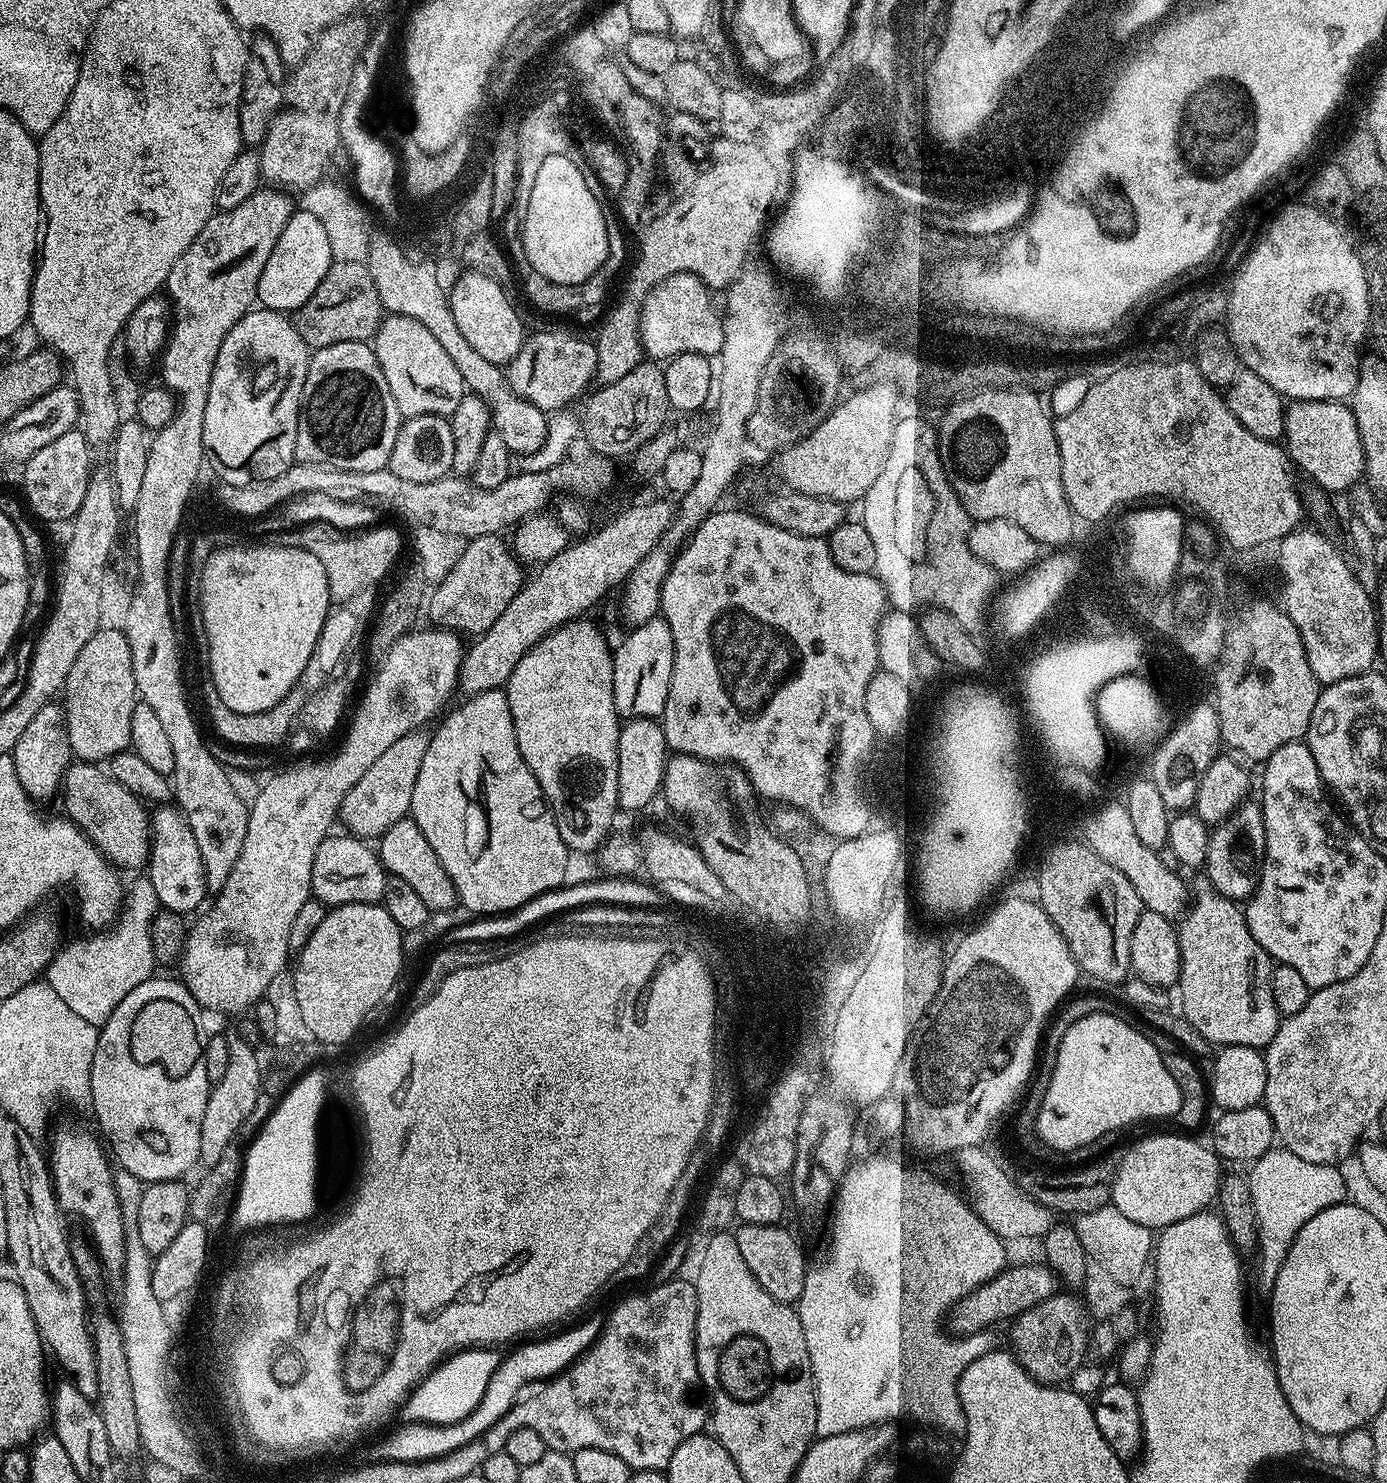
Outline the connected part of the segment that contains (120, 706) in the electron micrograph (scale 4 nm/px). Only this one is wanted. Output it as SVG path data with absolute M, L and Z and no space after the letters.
M101 626L96 633L82 646L82 654L74 658L74 666L70 666L70 674L62 689L62 707L64 709L64 725L68 728L68 741L72 747L72 755L77 761L108 762L117 752L129 751L132 735L130 734L130 718L138 703L138 693L134 682L134 666L130 658L128 639L119 627Z

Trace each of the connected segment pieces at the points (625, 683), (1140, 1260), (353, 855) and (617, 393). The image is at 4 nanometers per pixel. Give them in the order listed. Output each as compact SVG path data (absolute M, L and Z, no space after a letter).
M657 618L631 629L627 634L629 636L620 645L615 645L612 657L617 717L625 721L663 717L674 670L674 638L670 634L670 626L663 618Z
M1111 1204L1104 1205L1096 1211L1079 1213L1076 1229L1084 1253L1091 1255L1104 1272L1112 1274L1127 1287L1135 1285L1136 1280L1147 1271L1153 1250L1154 1234L1140 1223L1132 1222Z
M329 834L314 854L312 896L329 906L342 904L380 904L389 877L379 855L367 848L363 839L351 834Z
M642 362L618 378L618 382L600 384L597 389L592 397L589 395L583 401L582 413L582 436L588 439L595 455L605 458L631 457L667 425L664 423L670 417L670 409L666 398L666 378L659 363Z

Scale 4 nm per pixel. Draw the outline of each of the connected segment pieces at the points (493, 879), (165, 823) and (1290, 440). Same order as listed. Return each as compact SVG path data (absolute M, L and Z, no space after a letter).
M495 688L477 696L469 696L463 702L465 704L458 705L456 709L453 707L435 725L436 733L431 733L422 768L418 770L418 780L414 785L410 816L422 830L422 834L426 834L426 842L430 842L430 846L434 846L434 854L438 854L438 862L442 862L442 866L446 866L446 874L450 874L450 878L454 882L459 903L465 904L470 911L474 912L472 914L503 914L522 907L524 903L530 902L543 892L561 887L566 880L564 875L568 872L570 853L562 842L562 834L558 834L556 817L552 815L552 809L548 807L548 802L542 794L542 786L538 786L530 766L526 766L526 762L518 750L518 742L514 734L514 718L510 714L510 702L507 695L501 689Z
M160 806L160 808L151 813L151 852L148 856L148 863L146 865L146 875L149 882L154 886L154 894L158 898L158 902L160 903L161 909L167 910L169 912L179 912L181 914L189 914L188 912L192 912L196 907L199 906L200 903L203 902L204 896L207 897L209 895L208 883L206 882L206 874L204 873L204 867L202 866L202 853L198 850L198 841L194 838L194 830L190 830L190 822L187 818L184 817L183 812L180 811L179 808L175 806Z
M1293 400L1284 410L1283 447L1288 458L1325 493L1349 490L1361 483L1364 451L1358 424L1347 403L1338 400Z

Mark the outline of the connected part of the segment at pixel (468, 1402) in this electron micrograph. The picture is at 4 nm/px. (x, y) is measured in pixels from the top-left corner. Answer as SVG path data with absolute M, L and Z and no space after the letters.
M472 1346L449 1355L408 1393L402 1405L403 1419L409 1424L453 1424L466 1418L482 1402L486 1386L490 1386L490 1378L498 1370L502 1356L496 1352L492 1346Z

